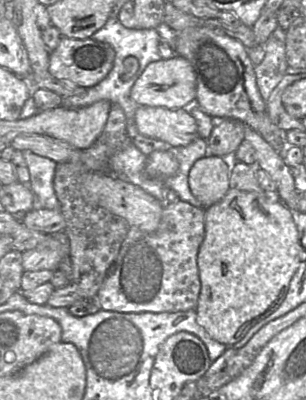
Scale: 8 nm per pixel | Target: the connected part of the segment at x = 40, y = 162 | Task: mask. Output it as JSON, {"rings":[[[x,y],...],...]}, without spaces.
{"rings":[[[23,151],[30,172],[29,187],[36,197],[37,206],[49,210],[60,210],[60,203],[53,187],[57,163],[50,158]]]}

